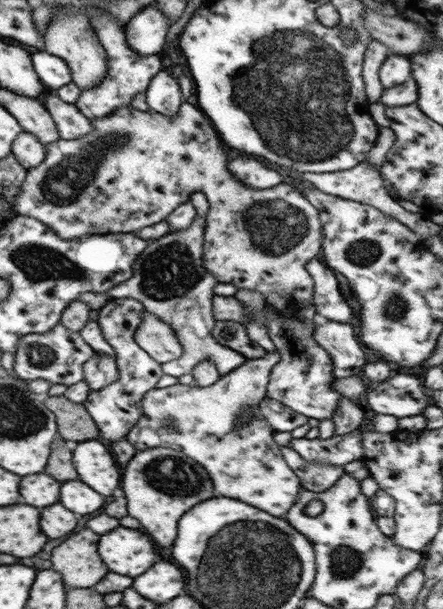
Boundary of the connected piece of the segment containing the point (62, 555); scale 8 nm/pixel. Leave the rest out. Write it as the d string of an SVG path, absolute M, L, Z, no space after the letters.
M82 529L60 543L52 553L52 563L68 587L92 587L106 573L106 565L98 557L98 535Z

